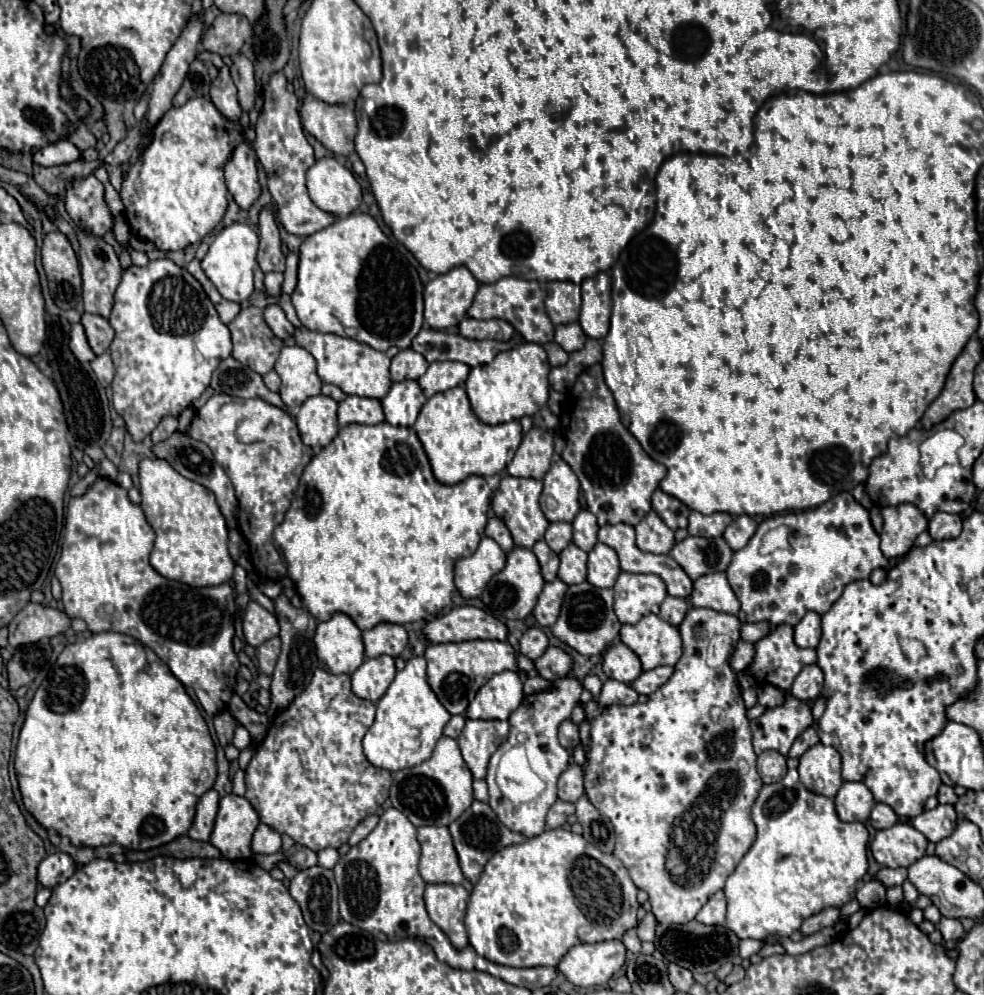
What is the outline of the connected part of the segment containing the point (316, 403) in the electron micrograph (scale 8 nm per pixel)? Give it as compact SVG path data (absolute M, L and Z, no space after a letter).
M318 394L308 398L298 414L296 424L302 436L302 442L312 448L322 448L332 442L332 438L338 434L338 402L330 396Z

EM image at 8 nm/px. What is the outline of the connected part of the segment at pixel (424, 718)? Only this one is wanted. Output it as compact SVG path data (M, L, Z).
M412 658L406 662L376 704L376 718L364 736L366 758L384 770L398 772L408 766L418 766L432 756L436 742L442 738L442 730L452 714L440 704L436 694L426 682L426 660Z

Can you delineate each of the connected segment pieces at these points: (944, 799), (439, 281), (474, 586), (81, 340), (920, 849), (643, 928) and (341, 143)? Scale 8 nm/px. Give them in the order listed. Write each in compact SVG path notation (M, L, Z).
M942 784L940 786L940 790L938 790L938 800L940 800L940 804L956 804L956 794L954 794L954 788L952 786L946 786L946 784Z
M464 266L436 276L424 288L424 320L434 330L458 326L466 318L476 290L478 280Z
M484 536L470 558L460 558L454 566L454 584L462 598L478 598L494 574L506 566L506 552L496 540Z
M74 324L72 326L72 334L70 334L70 350L76 354L76 358L80 362L90 362L94 358L94 352L90 350L86 336L84 336L84 328L82 324Z
M894 824L892 828L880 830L872 844L870 850L876 858L878 864L888 866L888 868L898 868L898 866L910 866L918 858L926 854L928 840L924 834L920 834L912 824Z
M648 912L648 914L644 916L644 920L638 924L638 938L652 942L652 940L654 940L654 934L656 934L654 928L656 928L656 918L654 918L652 912Z
M306 94L300 110L302 126L332 154L350 156L358 132L356 114L348 106L332 106Z

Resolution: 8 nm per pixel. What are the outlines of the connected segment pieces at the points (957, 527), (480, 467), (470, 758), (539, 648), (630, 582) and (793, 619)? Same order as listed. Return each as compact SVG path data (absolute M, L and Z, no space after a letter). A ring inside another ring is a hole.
M936 512L928 524L928 534L932 536L932 540L958 538L960 530L962 530L962 516L958 516L958 514Z
M450 388L446 392L438 392L420 410L420 416L414 424L414 430L424 446L424 452L430 460L432 472L438 482L442 484L456 484L470 474L476 476L494 476L500 474L508 464L510 458L520 446L522 428L518 420L506 424L484 424L480 422L468 402L464 388Z
M466 720L458 738L464 762L474 778L484 778L490 756L508 738L510 724L504 720Z
M530 628L520 640L520 654L528 656L530 660L542 656L546 648L548 648L548 638L540 628Z
M622 572L614 584L614 612L622 624L636 624L650 612L658 614L666 596L660 576Z
M840 492L832 496L824 506L816 506L812 510L802 510L802 512L788 512L788 514L776 514L770 518L764 518L762 524L758 526L756 534L748 540L748 544L732 554L732 562L726 570L728 582L732 590L736 592L742 608L740 608L740 622L772 622L772 628L780 624L790 624L796 626L806 612L814 610L818 614L826 614L830 606L840 598L842 590L846 584L856 582L856 580L866 580L874 568L886 568L888 558L880 550L880 536L872 528L868 510L862 508L850 492ZM776 526L790 526L792 528L792 540L794 540L794 550L776 550L768 556L758 554L758 546L762 536Z

